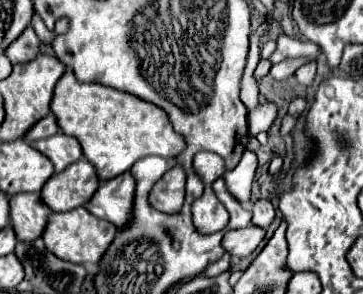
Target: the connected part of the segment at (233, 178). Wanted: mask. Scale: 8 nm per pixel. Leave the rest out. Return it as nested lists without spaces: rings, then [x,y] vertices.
[[[246,150],[242,160],[238,162],[236,168],[224,172],[224,180],[226,180],[226,188],[228,192],[242,204],[250,202],[250,188],[252,188],[252,180],[254,180],[254,172],[256,172],[258,160],[256,154]]]

